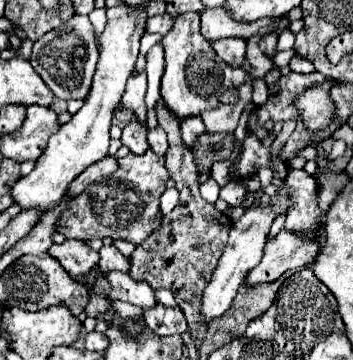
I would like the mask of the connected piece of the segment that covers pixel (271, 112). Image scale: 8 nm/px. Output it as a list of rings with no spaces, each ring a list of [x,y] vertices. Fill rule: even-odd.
[[[289,72],[287,76],[281,76],[279,82],[275,86],[269,88],[269,100],[265,106],[257,108],[259,114],[259,124],[263,126],[267,120],[277,122],[277,118],[285,120],[285,118],[301,118],[293,108],[295,108],[295,98],[301,96],[301,92],[305,92],[305,88],[315,86],[319,82],[327,80],[327,76],[319,74],[319,72],[311,72],[311,74],[295,74]],[[277,112],[285,112],[283,116],[279,116]]]

